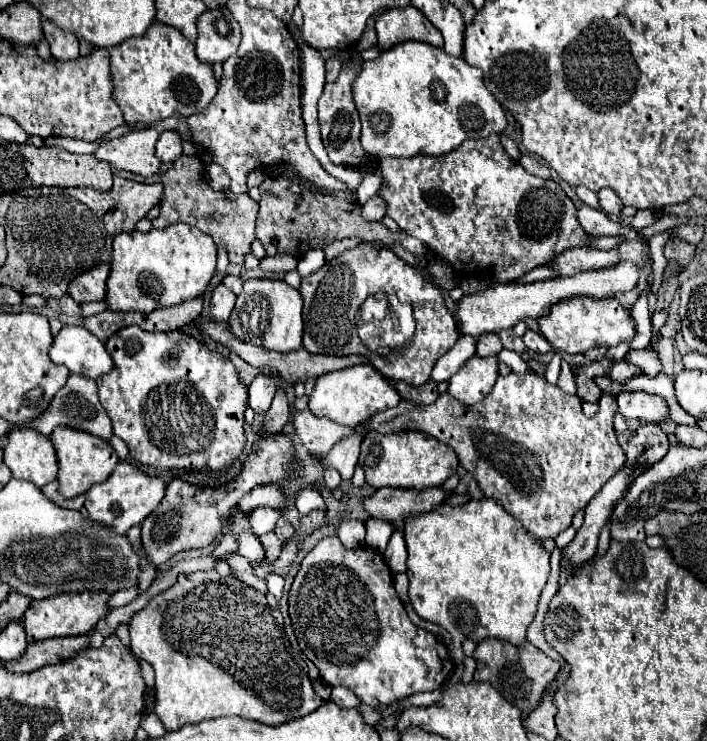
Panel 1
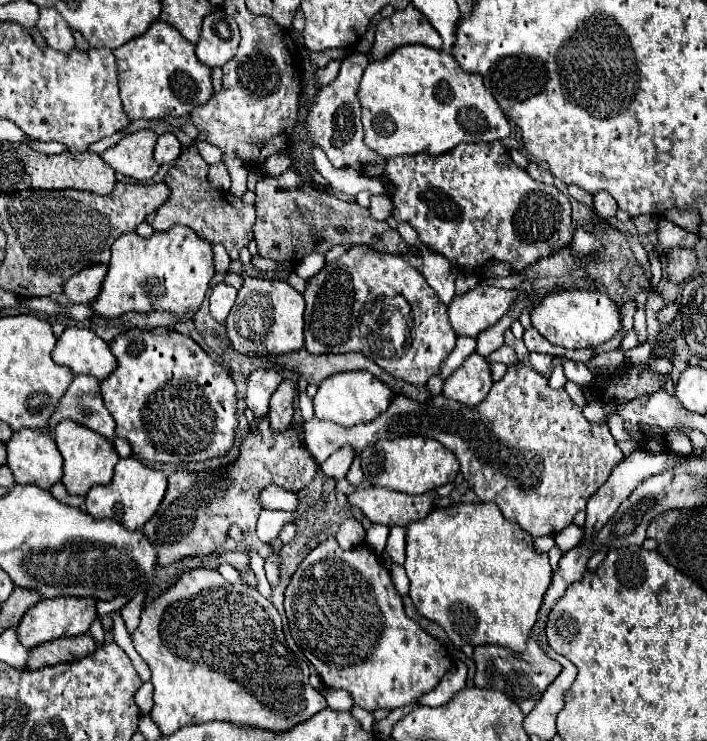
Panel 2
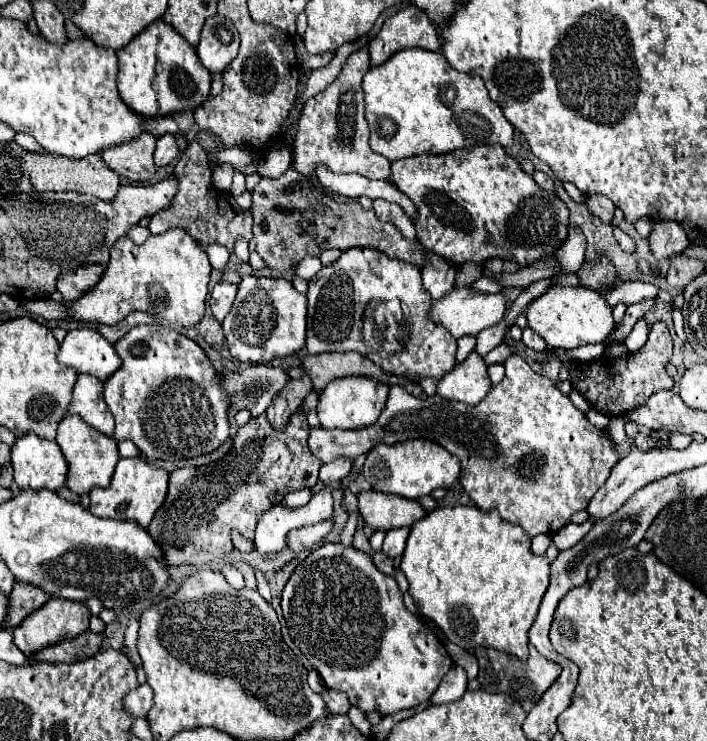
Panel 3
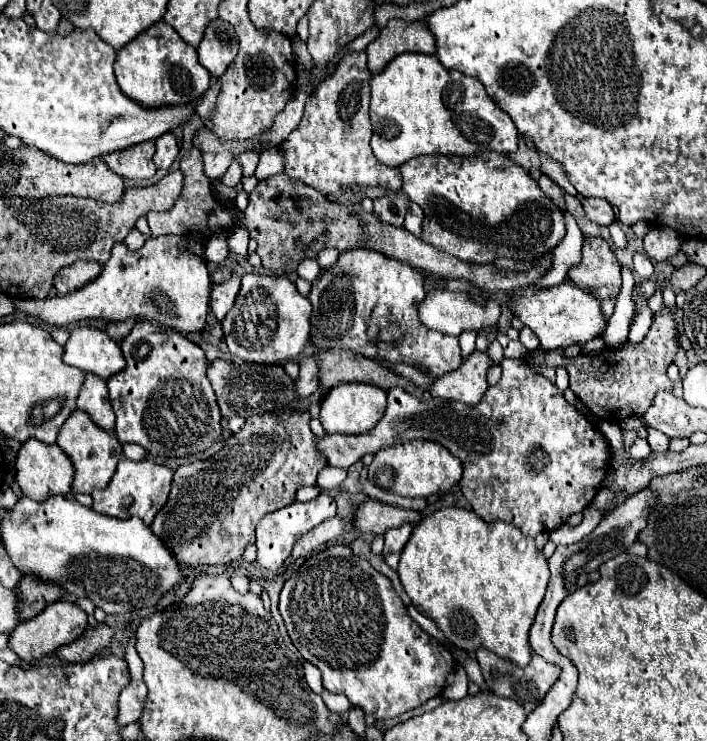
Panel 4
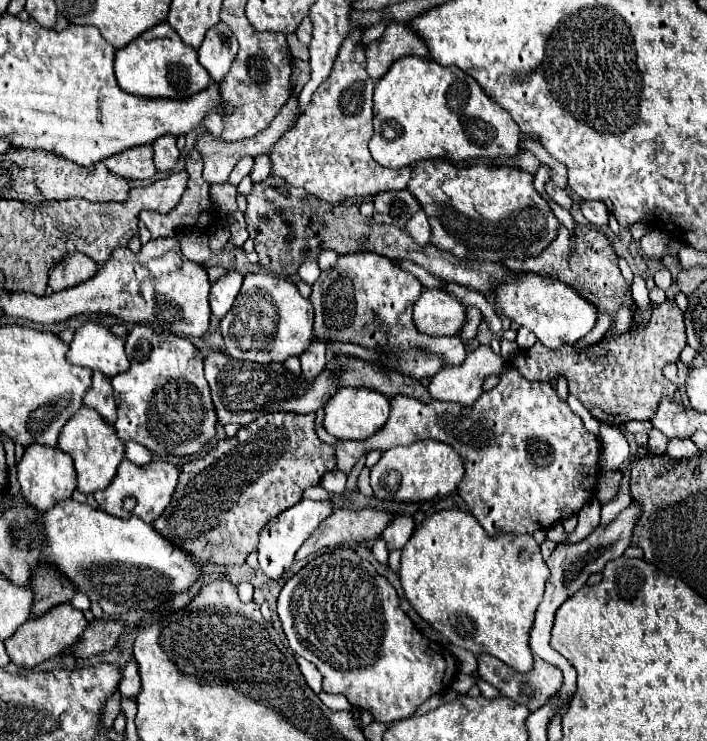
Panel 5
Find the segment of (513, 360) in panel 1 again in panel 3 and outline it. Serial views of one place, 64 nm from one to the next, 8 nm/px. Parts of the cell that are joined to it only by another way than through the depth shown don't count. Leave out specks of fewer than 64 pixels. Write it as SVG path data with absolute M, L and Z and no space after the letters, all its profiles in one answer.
M500 344L498 348L494 348L492 352L489 352L485 357L484 361L487 365L491 364L504 364L506 362L506 358L512 354L512 350L510 350L510 346L508 344Z

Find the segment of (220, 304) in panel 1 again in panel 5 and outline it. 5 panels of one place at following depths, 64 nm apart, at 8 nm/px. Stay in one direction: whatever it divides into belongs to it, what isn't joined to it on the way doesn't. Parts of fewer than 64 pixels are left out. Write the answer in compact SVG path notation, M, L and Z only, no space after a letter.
M228 272L224 278L220 278L218 282L212 284L210 308L218 320L222 320L226 316L226 312L232 308L234 298L240 292L242 280L244 280L244 276L240 272Z

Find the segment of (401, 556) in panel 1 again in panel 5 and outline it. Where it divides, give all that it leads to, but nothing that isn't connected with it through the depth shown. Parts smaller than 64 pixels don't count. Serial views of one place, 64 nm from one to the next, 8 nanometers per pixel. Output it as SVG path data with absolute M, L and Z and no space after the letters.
M402 514L402 516L396 516L386 526L386 530L382 532L382 538L386 540L388 550L400 550L400 548L404 548L404 544L412 536L412 532L414 532L414 518L410 514Z

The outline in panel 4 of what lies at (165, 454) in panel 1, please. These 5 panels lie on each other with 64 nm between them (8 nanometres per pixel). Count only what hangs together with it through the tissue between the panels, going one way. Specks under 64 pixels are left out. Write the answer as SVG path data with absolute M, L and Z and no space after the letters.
M142 320L136 322L132 332L120 342L120 350L122 356L126 358L126 368L114 374L106 382L106 386L108 386L108 400L116 414L114 434L122 444L126 442L140 444L154 458L156 456L182 458L182 456L204 452L222 438L222 414L212 384L206 376L208 360L198 344L174 332L172 328L162 330L156 328L156 324Z

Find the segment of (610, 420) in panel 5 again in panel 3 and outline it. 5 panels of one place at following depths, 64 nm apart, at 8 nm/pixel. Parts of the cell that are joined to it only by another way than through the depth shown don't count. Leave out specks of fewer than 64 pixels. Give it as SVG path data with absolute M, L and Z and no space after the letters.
M656 322L654 328L650 330L648 342L642 346L642 350L638 350L634 354L626 354L618 360L602 356L600 360L580 364L582 376L578 380L572 378L570 382L600 412L608 414L610 418L624 416L624 412L644 404L654 392L672 388L674 382L664 370L664 366L670 362L670 356L672 356L672 338L668 334L668 328L664 322Z

